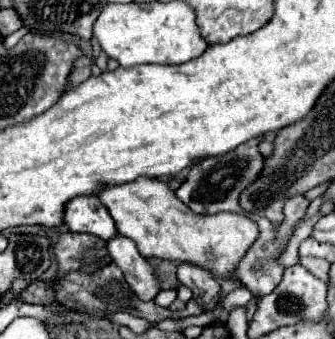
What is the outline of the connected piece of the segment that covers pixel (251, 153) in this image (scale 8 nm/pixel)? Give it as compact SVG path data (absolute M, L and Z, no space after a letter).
M263 134L247 140L237 150L227 152L225 156L211 156L209 160L201 160L201 164L193 164L187 180L177 190L177 196L195 212L195 214L217 214L217 212L241 212L239 196L251 184L257 174L263 172L265 156L259 152L259 144L263 140Z

